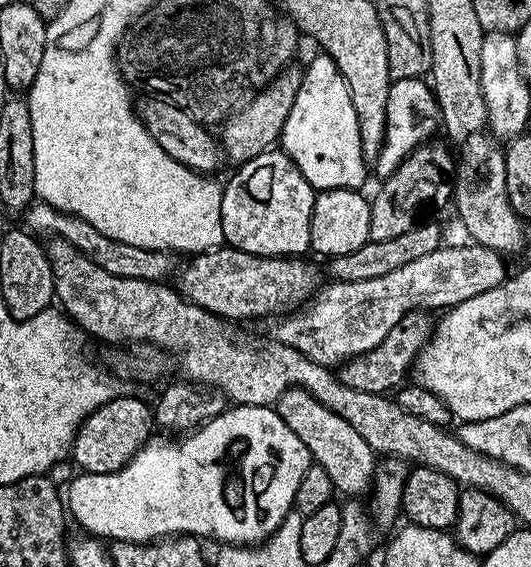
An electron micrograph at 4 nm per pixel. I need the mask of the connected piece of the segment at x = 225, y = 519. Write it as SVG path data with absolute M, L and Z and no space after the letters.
M245 404L232 406L212 420L205 420L199 428L189 431L179 438L172 438L176 440L167 440L164 436L158 436L149 438L140 447L138 454L134 454L132 461L122 470L111 472L110 474L86 472L73 475L66 488L66 508L70 513L71 519L73 516L84 527L81 529L85 533L97 538L103 538L108 542L125 540L135 544L146 544L161 538L175 538L177 536L205 538L204 536L209 536L212 540L221 540L219 543L224 546L255 546L267 540L269 536L273 536L286 518L286 514L293 511L298 482L302 482L302 474L306 474L306 470L314 462L310 450L306 450L302 438L298 438L298 434L294 434L294 430L290 430L290 426L286 426L286 422L282 422L282 418L276 412L275 407L272 406L262 408L251 408Z

